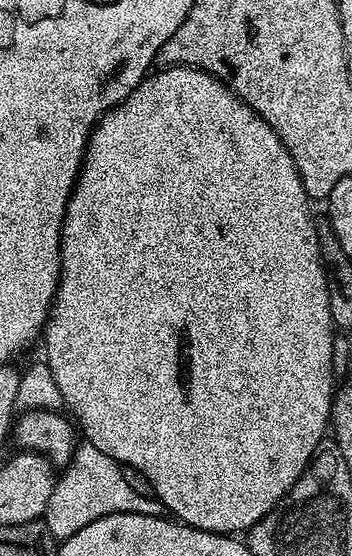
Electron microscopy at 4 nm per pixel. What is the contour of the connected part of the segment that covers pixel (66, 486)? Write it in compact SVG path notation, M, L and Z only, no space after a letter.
M87 444L77 445L72 461L63 467L62 473L54 484L54 492L50 492L50 504L46 504L43 522L57 540L74 536L74 532L82 532L86 524L94 524L94 520L102 520L102 516L111 514L145 514L161 516L165 508L160 499L150 496L138 496L122 478L122 465L114 461L106 452L98 452L98 448Z

